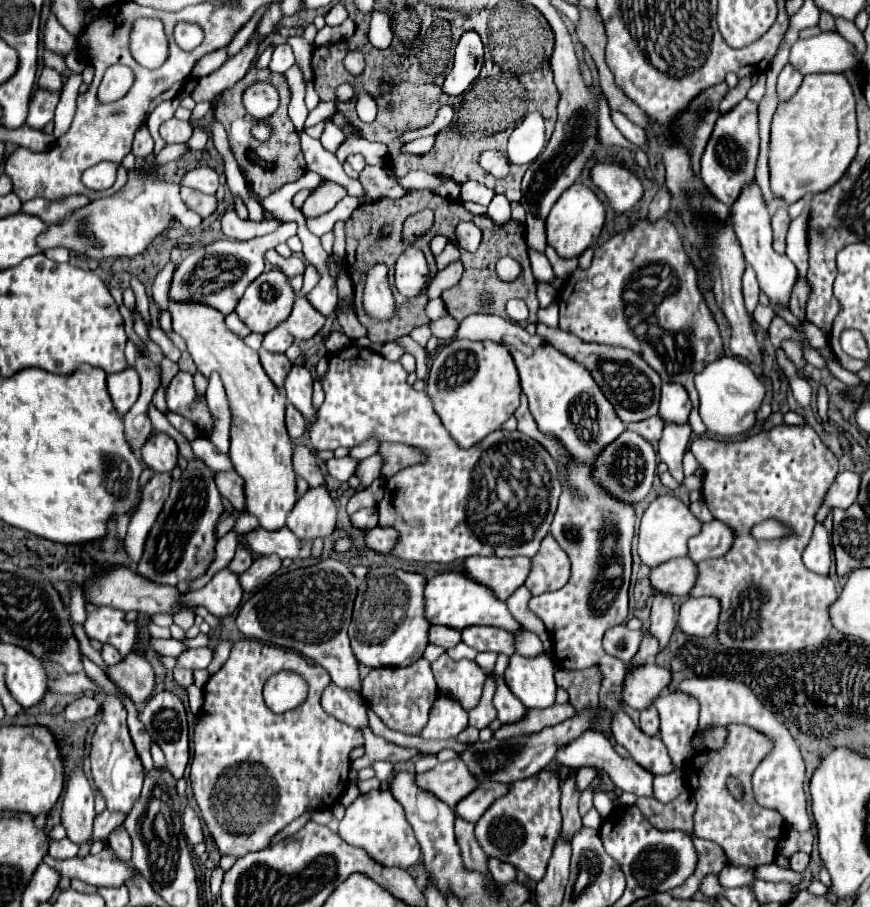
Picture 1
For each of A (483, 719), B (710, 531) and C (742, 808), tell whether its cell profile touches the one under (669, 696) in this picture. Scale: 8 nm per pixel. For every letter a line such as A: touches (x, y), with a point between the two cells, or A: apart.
A: apart
B: apart
C: touches (687, 761)

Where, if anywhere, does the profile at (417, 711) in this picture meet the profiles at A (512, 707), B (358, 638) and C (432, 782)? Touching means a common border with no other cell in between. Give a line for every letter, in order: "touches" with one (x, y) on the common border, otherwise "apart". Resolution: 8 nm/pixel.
A: apart
B: touches (397, 667)
C: apart

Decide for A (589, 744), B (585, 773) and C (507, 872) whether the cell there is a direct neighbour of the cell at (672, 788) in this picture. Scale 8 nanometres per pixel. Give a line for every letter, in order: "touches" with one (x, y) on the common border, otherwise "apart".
A: touches (652, 786)
B: apart
C: apart

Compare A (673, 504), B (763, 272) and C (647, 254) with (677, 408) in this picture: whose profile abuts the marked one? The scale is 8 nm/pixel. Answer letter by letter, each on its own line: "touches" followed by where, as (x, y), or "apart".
A: apart
B: apart
C: touches (684, 389)

